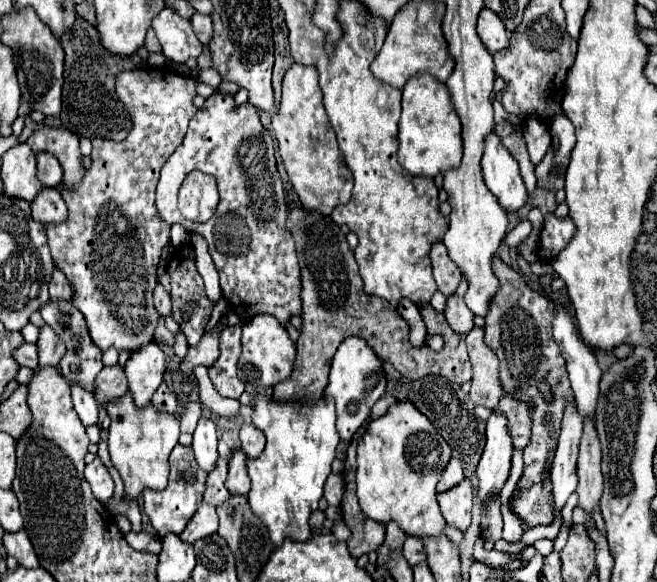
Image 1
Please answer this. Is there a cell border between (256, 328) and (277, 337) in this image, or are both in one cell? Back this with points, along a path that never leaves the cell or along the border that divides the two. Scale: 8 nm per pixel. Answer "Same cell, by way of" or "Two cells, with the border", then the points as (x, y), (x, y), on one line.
Same cell, by way of (268, 330)

